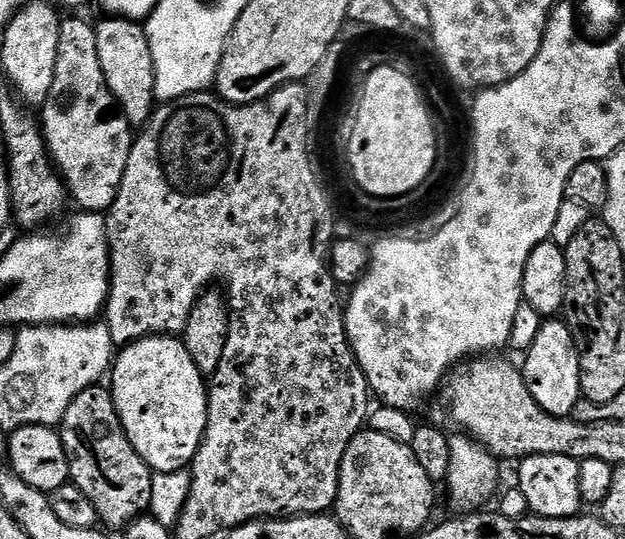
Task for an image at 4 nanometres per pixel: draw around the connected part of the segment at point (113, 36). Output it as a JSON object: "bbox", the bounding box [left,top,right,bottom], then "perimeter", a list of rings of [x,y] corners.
{"bbox":[95,16,157,129],"perimeter":[[[109,16],[104,19],[95,24],[95,46],[99,49],[99,66],[103,66],[103,78],[111,94],[117,99],[127,122],[134,129],[144,129],[157,100],[155,62],[149,40],[145,36],[144,23],[126,20],[123,16]]]}

